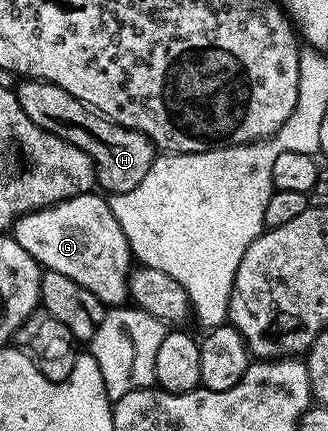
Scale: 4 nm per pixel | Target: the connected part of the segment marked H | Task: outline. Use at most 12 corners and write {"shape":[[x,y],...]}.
{"shape":[[22,79],[24,115],[80,147],[107,194],[132,191],[156,147],[47,81]]}

